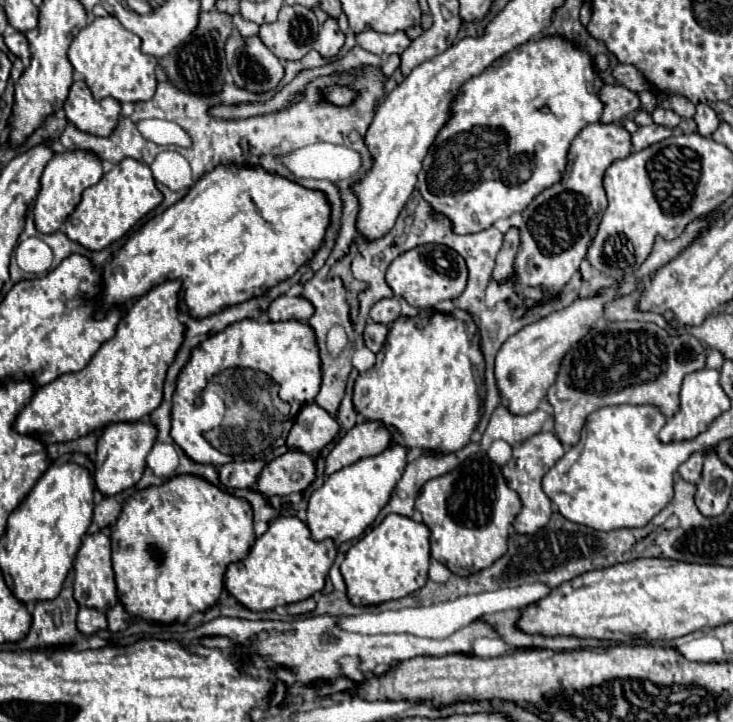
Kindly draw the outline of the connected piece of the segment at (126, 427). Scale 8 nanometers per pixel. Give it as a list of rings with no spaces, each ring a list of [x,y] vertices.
[[[132,421],[132,423],[110,423],[106,429],[102,429],[98,439],[98,449],[94,457],[96,465],[96,487],[102,495],[116,495],[128,487],[134,487],[144,469],[146,469],[146,457],[156,441],[156,427],[150,421]]]

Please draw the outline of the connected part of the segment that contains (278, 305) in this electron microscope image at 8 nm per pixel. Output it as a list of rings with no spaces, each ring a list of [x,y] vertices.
[[[280,295],[278,299],[274,299],[270,303],[268,315],[270,315],[270,321],[296,319],[296,321],[304,321],[306,323],[310,319],[310,315],[314,315],[314,305],[304,297]]]

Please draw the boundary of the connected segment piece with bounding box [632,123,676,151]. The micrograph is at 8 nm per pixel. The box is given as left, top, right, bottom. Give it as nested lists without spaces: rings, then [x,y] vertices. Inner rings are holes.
[[[656,123],[646,125],[646,127],[640,127],[632,135],[632,147],[634,147],[634,151],[642,151],[642,149],[646,149],[646,147],[650,147],[650,145],[654,145],[654,143],[658,143],[658,141],[670,137],[670,135],[674,135],[674,133],[676,133],[674,129],[664,127],[664,125],[656,125]]]

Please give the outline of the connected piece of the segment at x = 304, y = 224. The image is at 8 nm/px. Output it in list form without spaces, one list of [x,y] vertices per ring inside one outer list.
[[[214,167],[214,171],[208,171],[206,175],[202,175],[202,179],[198,179],[190,191],[186,193],[184,199],[180,199],[178,203],[174,203],[172,207],[168,207],[164,213],[156,215],[154,219],[150,219],[142,229],[138,229],[136,233],[132,233],[126,241],[126,245],[116,253],[116,257],[112,259],[110,265],[102,267],[102,281],[104,281],[104,297],[102,297],[102,305],[96,311],[96,317],[104,317],[104,311],[108,311],[110,307],[118,305],[118,303],[126,303],[132,301],[136,297],[142,297],[144,293],[148,293],[152,287],[170,281],[170,279],[182,279],[182,291],[180,291],[180,311],[192,315],[192,317],[206,317],[206,315],[214,315],[214,311],[222,311],[222,307],[230,307],[234,303],[242,303],[246,299],[264,295],[270,287],[278,285],[282,279],[288,279],[290,275],[294,275],[304,263],[308,263],[314,253],[320,249],[322,241],[324,241],[324,233],[326,227],[330,225],[330,203],[326,199],[326,195],[322,191],[314,191],[314,189],[306,189],[286,177],[280,177],[276,173],[266,171],[264,167]]]

